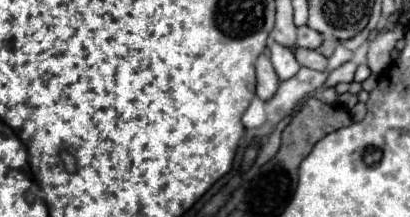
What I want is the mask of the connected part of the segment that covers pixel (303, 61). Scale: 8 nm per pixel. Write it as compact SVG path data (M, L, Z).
M297 47L297 49L293 49L293 55L295 55L297 63L303 65L303 67L309 67L309 69L315 69L315 71L325 71L327 69L327 57L323 57L317 51Z

